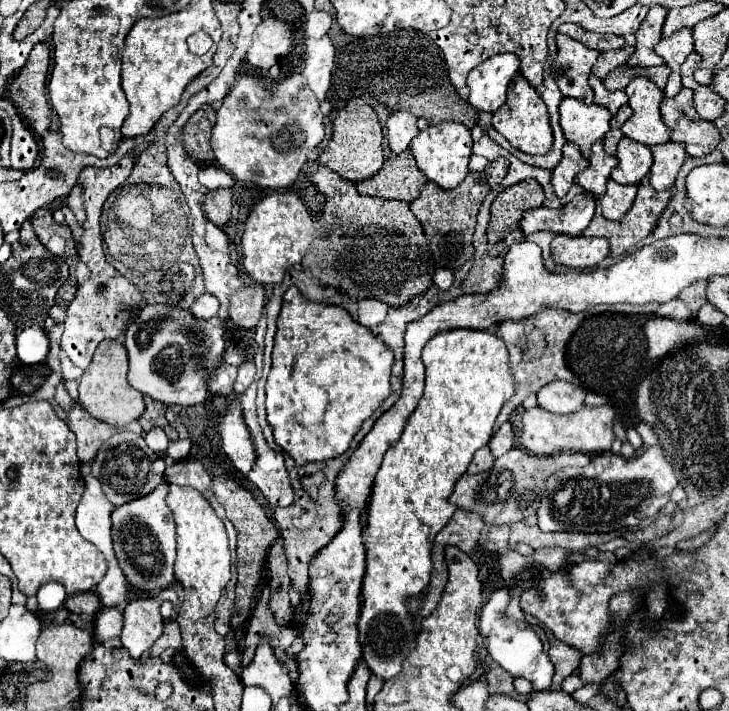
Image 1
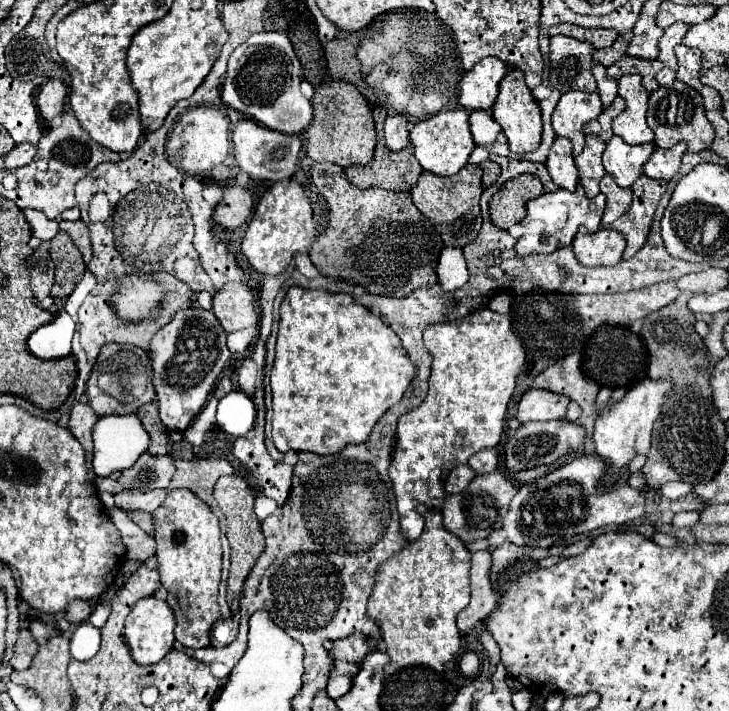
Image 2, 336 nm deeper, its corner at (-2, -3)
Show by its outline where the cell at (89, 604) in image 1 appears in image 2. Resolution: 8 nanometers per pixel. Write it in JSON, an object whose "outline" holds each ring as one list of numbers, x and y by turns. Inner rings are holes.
{"outline":[[75,600,65,610,65,618,73,624,81,624,81,622,89,620,89,616,91,616,91,604,85,600]]}

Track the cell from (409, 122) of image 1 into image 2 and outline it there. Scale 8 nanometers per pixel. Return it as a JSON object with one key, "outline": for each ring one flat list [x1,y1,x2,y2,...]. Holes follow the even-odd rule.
{"outline":[[401,114,387,116,383,126,383,138,389,150,397,152,409,144,409,120]]}

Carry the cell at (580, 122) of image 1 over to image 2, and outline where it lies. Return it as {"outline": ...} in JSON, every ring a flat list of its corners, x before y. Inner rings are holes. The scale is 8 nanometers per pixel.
{"outline":[[569,90,561,94,551,124,557,136,565,136,573,144,573,154,577,156,585,146,585,134,583,124,597,118,603,110,603,104,597,96,597,92,581,92,581,90]]}

